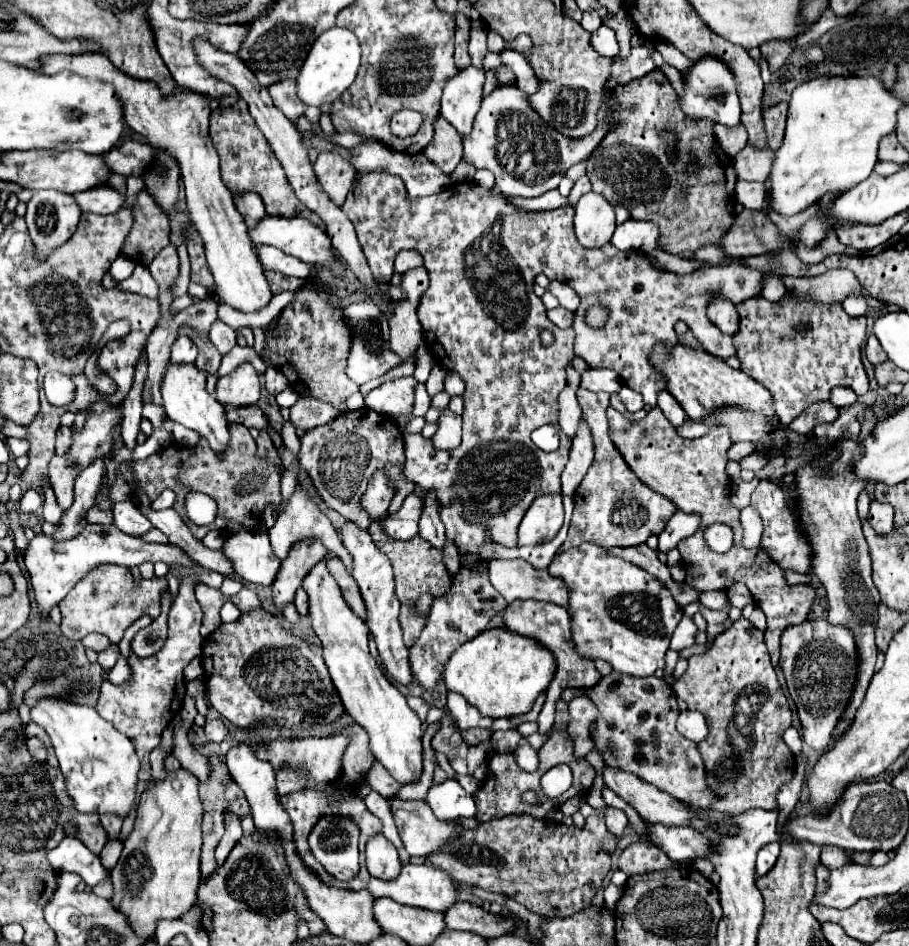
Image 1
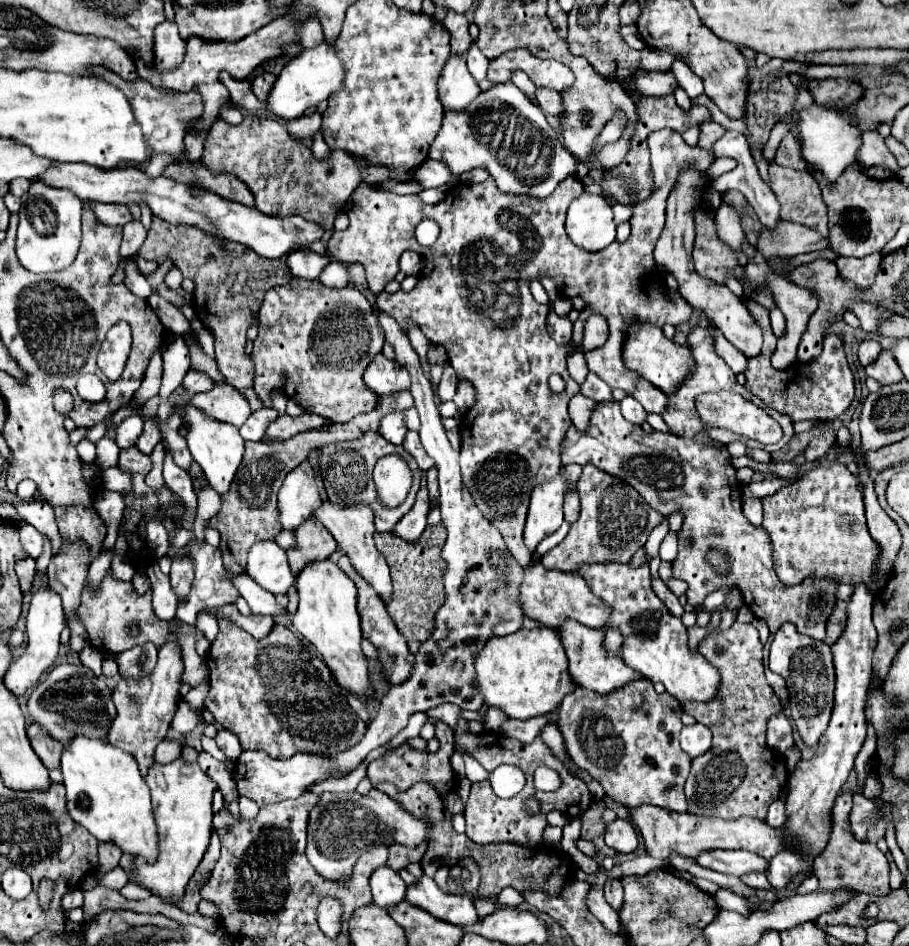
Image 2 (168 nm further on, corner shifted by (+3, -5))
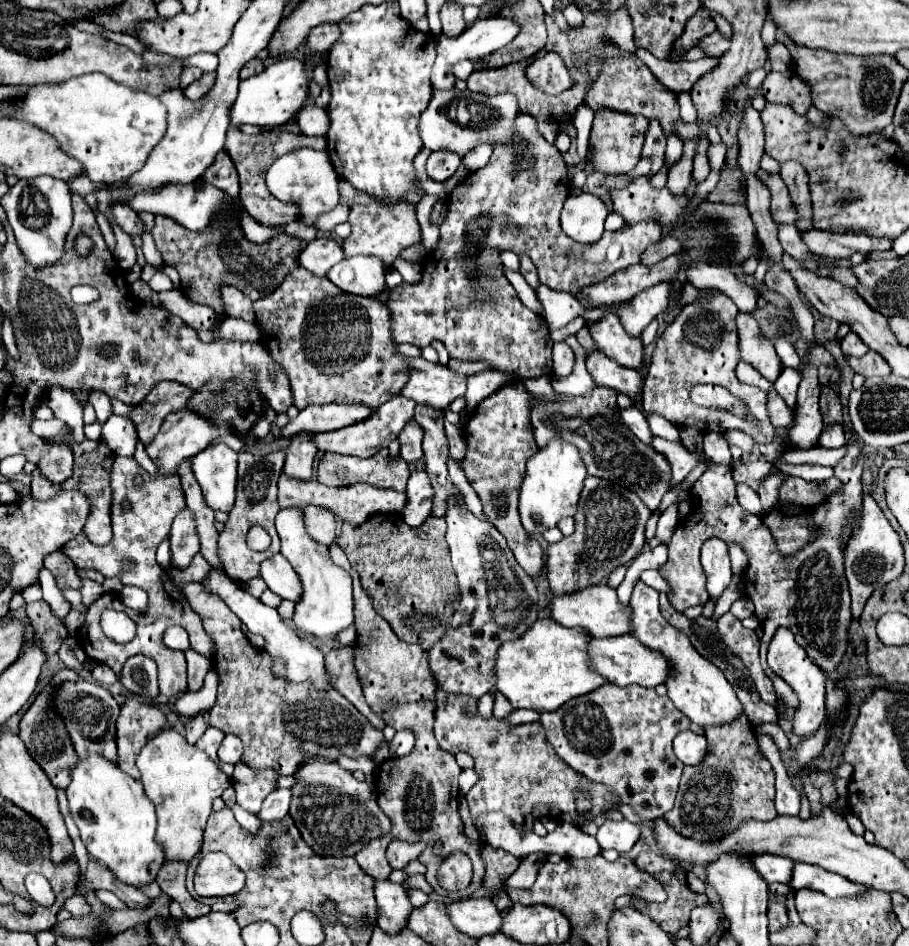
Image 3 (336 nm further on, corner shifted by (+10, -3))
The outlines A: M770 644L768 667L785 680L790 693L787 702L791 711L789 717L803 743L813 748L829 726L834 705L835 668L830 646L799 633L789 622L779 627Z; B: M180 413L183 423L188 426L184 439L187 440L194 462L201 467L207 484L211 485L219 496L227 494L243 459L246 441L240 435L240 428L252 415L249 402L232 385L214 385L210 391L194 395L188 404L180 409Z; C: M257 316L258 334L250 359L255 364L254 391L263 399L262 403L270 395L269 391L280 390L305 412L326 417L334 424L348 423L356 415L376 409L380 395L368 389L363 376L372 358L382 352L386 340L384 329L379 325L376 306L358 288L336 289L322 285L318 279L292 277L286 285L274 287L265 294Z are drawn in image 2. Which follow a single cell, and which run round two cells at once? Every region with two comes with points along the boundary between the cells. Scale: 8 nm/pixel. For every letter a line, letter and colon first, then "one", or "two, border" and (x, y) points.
A: one
B: two, border (188, 404), (198, 408), (207, 416), (233, 424), (239, 428)
C: one

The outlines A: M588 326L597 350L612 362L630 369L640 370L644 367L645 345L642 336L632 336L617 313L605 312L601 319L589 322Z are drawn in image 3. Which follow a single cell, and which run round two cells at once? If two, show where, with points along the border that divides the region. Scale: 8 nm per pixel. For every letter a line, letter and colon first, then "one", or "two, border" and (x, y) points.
A: one

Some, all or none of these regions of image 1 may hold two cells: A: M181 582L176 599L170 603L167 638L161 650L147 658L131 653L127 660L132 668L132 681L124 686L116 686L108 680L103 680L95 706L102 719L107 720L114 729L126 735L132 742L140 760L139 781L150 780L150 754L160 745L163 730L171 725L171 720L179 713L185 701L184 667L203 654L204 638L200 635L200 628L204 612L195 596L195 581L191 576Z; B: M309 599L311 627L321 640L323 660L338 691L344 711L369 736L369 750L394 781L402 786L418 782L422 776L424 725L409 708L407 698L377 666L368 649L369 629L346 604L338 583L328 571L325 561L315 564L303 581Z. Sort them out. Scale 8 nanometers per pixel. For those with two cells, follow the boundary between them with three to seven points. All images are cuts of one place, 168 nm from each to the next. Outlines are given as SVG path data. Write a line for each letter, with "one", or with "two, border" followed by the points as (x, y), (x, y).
A: one
B: one

